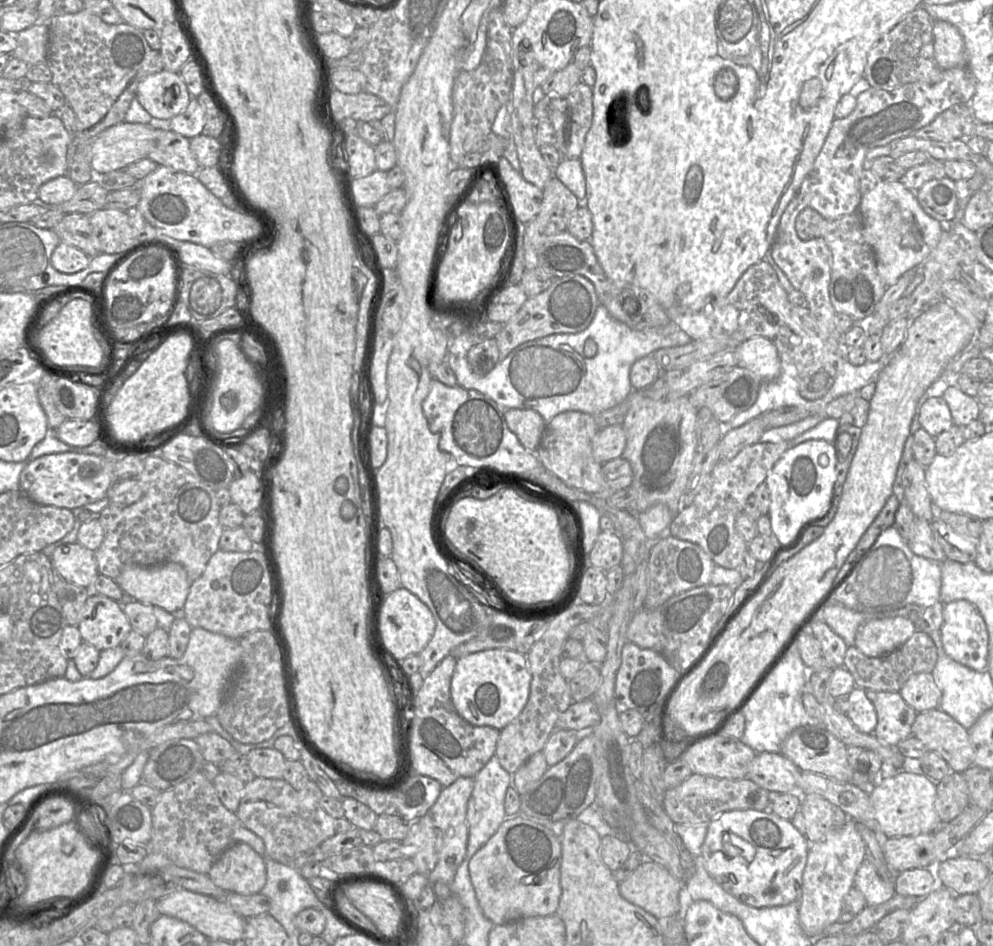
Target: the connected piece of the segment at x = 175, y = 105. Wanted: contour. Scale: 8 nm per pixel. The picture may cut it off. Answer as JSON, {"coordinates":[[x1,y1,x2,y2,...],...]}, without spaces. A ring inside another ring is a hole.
{"coordinates":[[167,70,144,78,136,97,153,118,167,121,184,111,192,99,180,74]]}

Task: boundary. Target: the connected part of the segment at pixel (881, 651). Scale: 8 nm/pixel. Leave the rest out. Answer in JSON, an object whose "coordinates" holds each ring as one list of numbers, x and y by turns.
{"coordinates":[[905,616,872,619,858,628,854,646,866,656,881,657,902,646,915,631]]}

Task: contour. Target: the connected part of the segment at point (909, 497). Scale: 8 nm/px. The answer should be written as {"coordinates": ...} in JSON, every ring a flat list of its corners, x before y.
{"coordinates":[[912,459,903,474,904,498,916,518,932,522,932,499,928,492,925,467]]}

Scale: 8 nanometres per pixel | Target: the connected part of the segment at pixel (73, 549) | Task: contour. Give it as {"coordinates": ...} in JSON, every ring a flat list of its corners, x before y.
{"coordinates":[[78,542,57,547,50,560,63,580,79,586,90,587,99,574,94,551]]}

